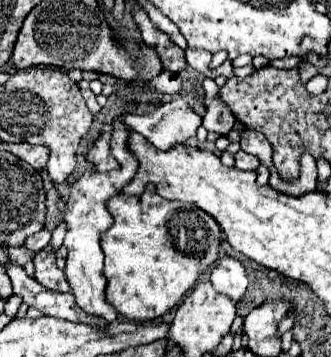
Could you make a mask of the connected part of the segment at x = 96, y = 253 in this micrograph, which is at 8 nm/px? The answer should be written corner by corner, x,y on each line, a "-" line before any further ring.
116,118
114,120
114,134
112,134
112,154
120,162
120,168
110,172
110,174
92,170
92,172
86,172
84,176
80,176
70,188
70,198
66,202
66,212
64,212
64,224
66,224
64,246
68,248
64,274
66,274
66,280
70,284
70,292
74,294
76,304
86,314
100,316
106,322
116,320
118,312
114,310
114,306
110,306
106,302
106,294
104,294
108,280
102,274
104,254
100,248
100,234
112,226
110,212
106,210
106,200
110,196
118,194
132,180
132,176
138,170
138,162
134,160
134,154
128,150
126,138
128,138
128,126
122,124
122,118

